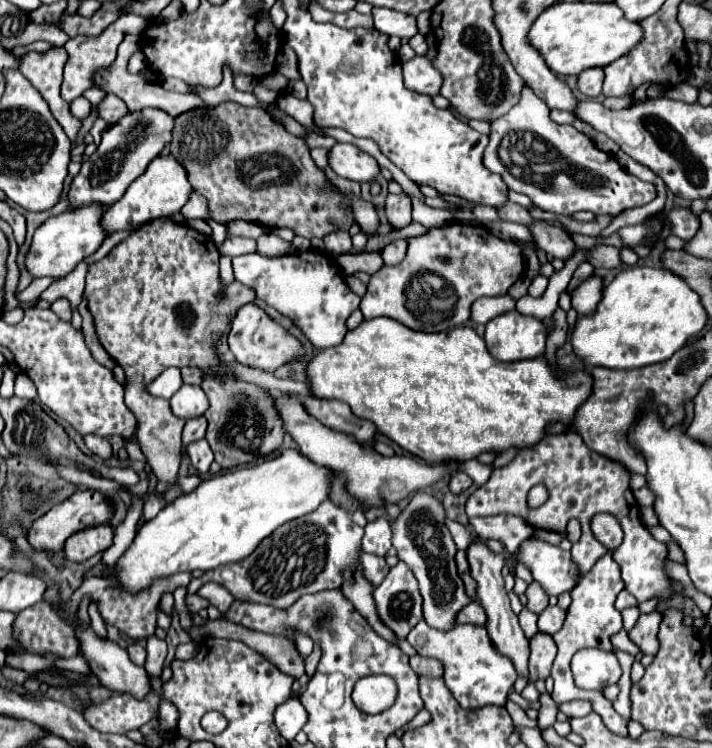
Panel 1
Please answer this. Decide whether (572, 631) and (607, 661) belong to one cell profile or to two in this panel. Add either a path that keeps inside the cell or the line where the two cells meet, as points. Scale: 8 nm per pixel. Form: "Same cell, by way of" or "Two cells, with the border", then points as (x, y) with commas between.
Two cells, with the border (602, 690), (588, 691), (577, 688), (573, 680), (571, 662), (573, 656), (582, 649), (599, 648), (599, 650), (604, 650), (605, 652), (614, 651)

